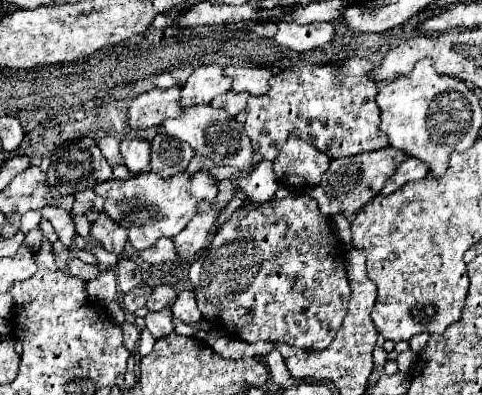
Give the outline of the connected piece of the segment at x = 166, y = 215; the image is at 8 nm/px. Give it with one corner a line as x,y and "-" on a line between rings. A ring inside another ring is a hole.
200,169
198,173
178,173
174,177
160,177
154,171
144,171
122,181
104,181
94,187
96,195
106,199
106,213
120,225
128,229
128,241
134,249
148,249
160,237
176,237
188,221
198,213
198,203
214,203
218,195
218,179
-
138,205
138,213
132,209
-
130,211
130,213
124,213

